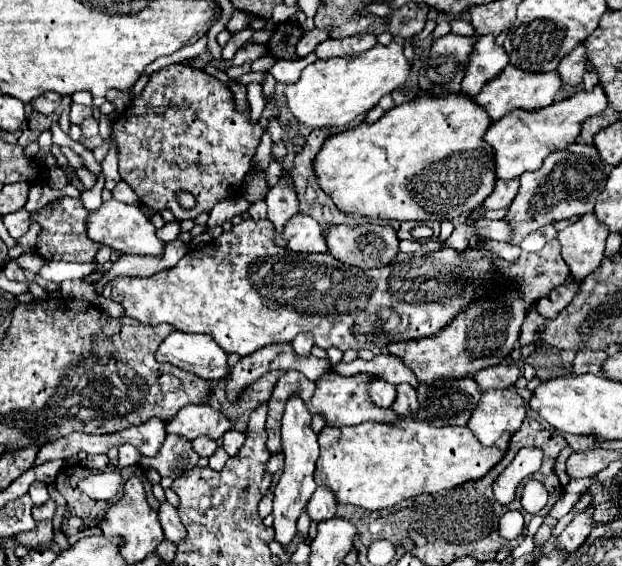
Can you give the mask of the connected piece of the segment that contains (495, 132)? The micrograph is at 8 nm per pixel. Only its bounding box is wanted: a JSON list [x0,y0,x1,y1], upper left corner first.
[484,86,606,180]

